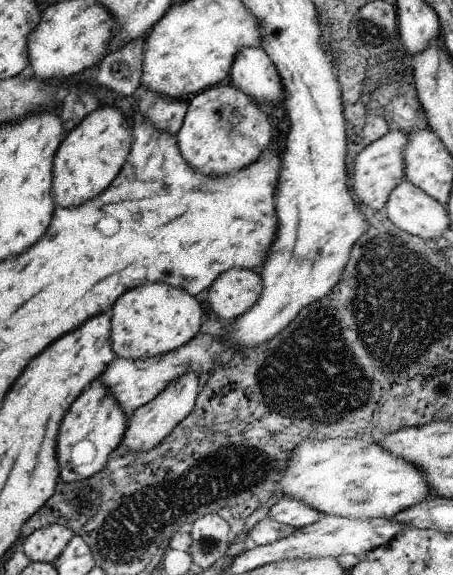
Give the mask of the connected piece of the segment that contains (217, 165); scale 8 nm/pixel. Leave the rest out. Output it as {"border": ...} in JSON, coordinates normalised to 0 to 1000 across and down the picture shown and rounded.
{"border":[[[499,148],[464,151],[415,176],[406,214],[389,231],[393,259],[411,283],[419,283],[428,297],[464,308],[499,308],[512,297],[539,297],[543,287],[574,273],[596,238],[596,217],[570,183],[552,176],[543,162]]]}

